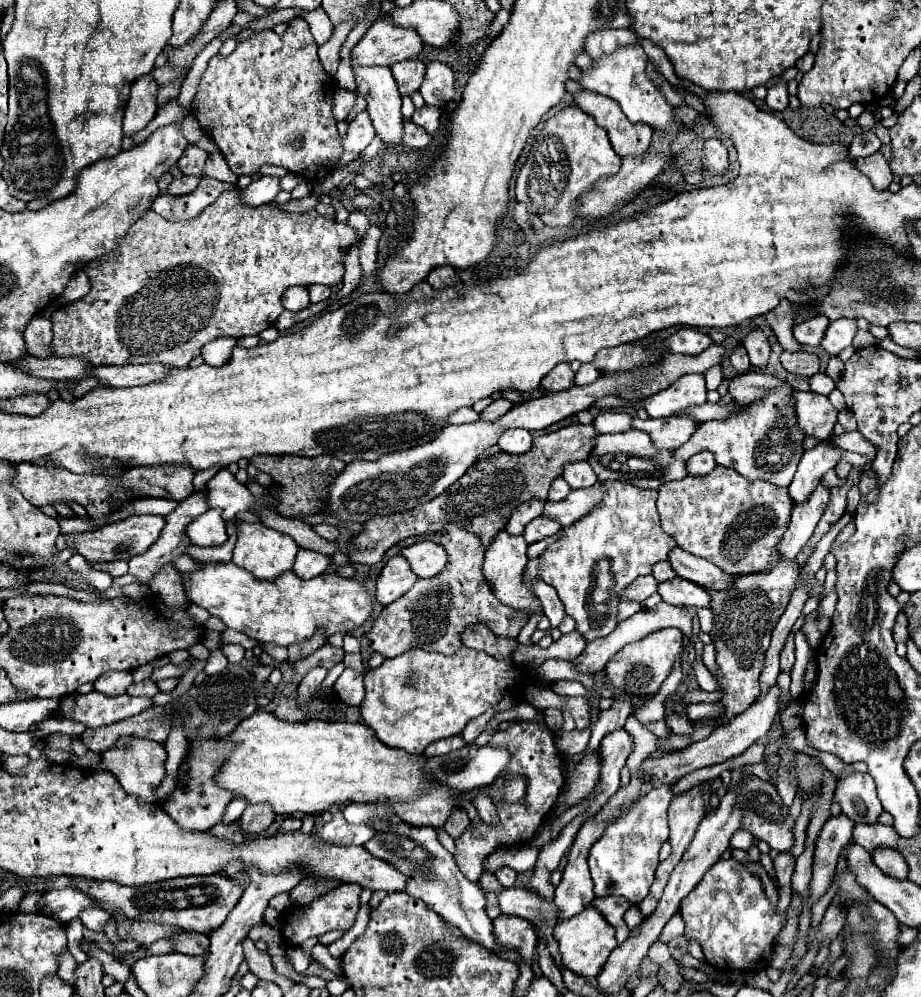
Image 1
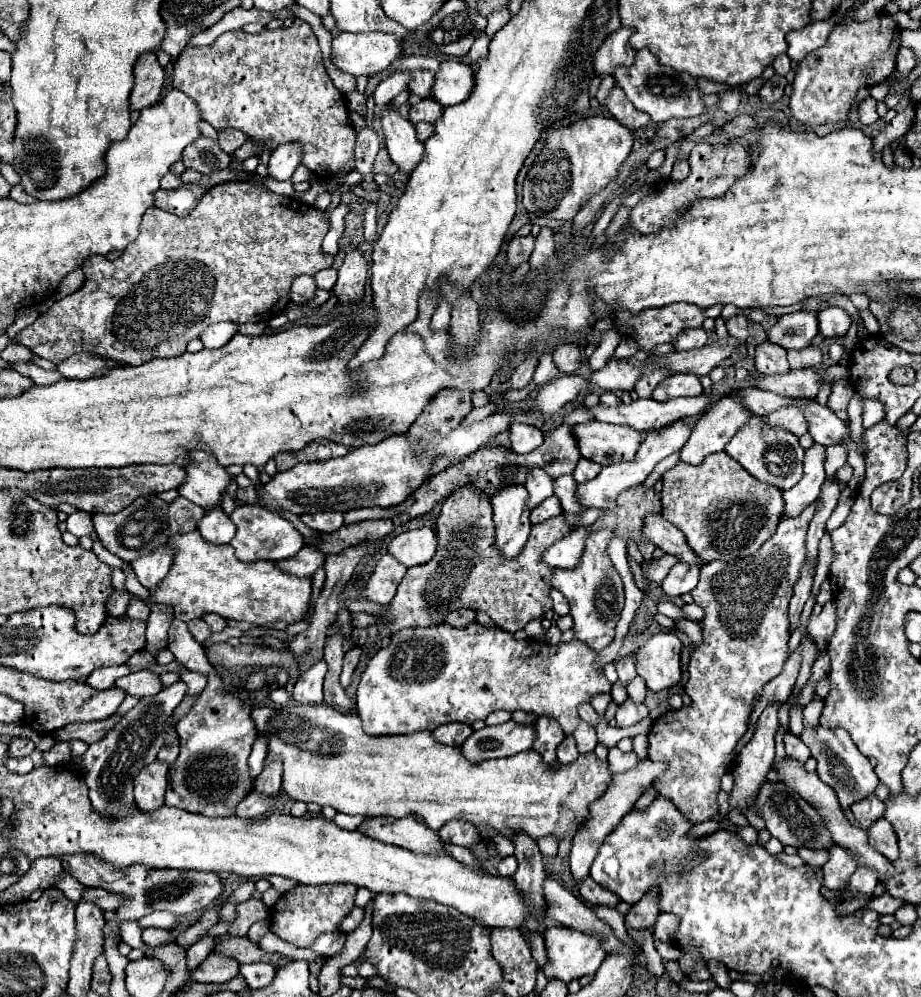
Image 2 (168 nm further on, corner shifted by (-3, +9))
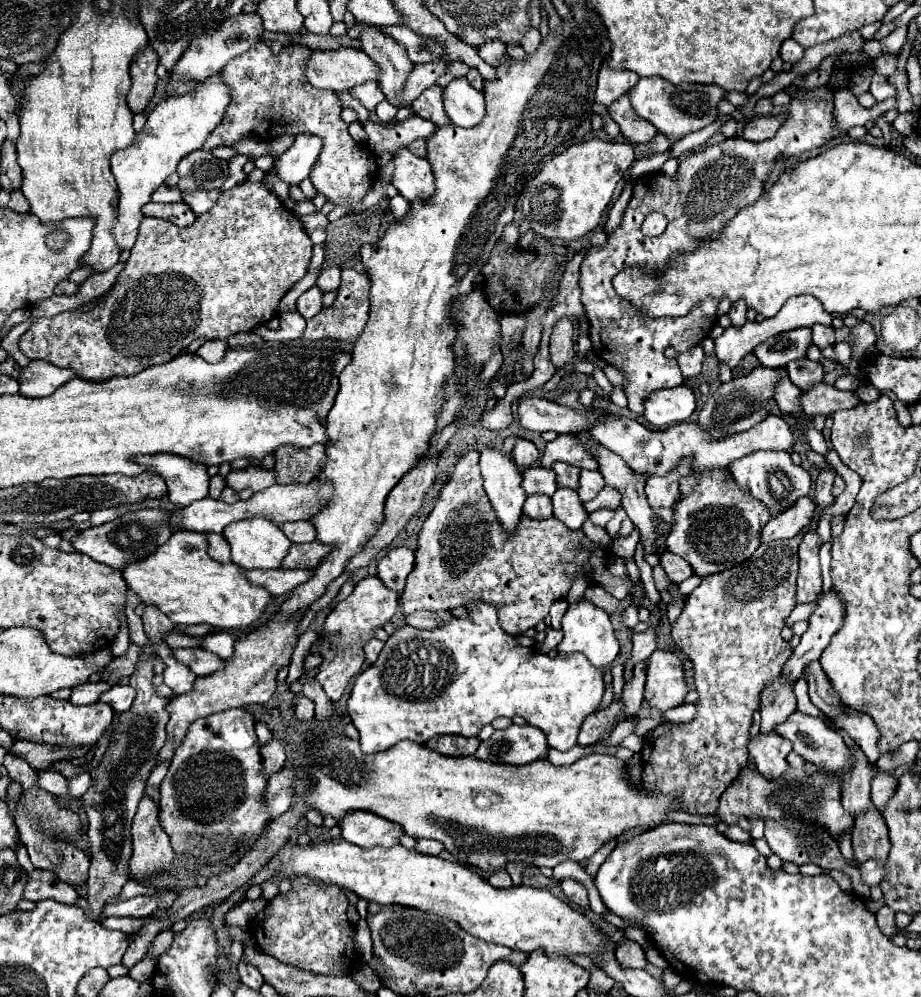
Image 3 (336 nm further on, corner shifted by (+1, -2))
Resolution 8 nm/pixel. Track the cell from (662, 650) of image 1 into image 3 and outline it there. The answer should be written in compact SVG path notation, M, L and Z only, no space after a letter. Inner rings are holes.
M656 649L648 659L648 679L644 685L644 699L650 707L656 709L672 709L684 703L688 693L682 661L670 653Z

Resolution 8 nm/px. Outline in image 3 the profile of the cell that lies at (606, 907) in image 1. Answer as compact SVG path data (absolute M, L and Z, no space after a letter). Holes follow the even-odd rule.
M564 879L564 881L560 881L560 885L562 885L566 897L568 897L574 905L578 905L578 907L582 907L582 909L588 909L588 907L590 907L590 903L588 903L588 893L586 893L584 885L580 885L580 883L574 881L574 879Z

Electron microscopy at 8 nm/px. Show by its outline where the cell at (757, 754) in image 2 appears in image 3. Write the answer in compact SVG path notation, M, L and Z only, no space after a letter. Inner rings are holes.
M778 677L776 681L768 683L766 689L762 691L762 703L760 703L760 715L762 715L762 725L760 731L772 733L776 725L784 723L788 715L796 711L796 697L792 687Z

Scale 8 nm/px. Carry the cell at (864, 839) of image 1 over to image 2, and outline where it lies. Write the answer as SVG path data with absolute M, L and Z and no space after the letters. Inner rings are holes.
M870 794L866 800L858 800L850 806L854 818L860 822L860 826L866 830L874 820L884 816L884 802L878 800L876 794Z

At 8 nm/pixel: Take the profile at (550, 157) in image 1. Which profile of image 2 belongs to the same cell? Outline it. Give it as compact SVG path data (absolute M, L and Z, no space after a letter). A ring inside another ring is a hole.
M590 116L570 126L556 124L548 130L546 146L526 174L522 188L524 208L538 218L572 220L594 194L602 192L618 176L620 166L632 152L632 144L632 132L614 118Z

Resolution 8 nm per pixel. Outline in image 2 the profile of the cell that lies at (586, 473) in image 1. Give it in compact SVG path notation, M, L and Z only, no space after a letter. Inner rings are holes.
M580 460L578 462L578 466L576 466L576 470L574 470L574 478L576 478L576 482L578 484L582 484L582 482L588 482L588 480L592 480L592 478L596 478L598 474L600 474L600 470L602 470L602 466L600 464L596 464L596 462L592 462L592 460Z

